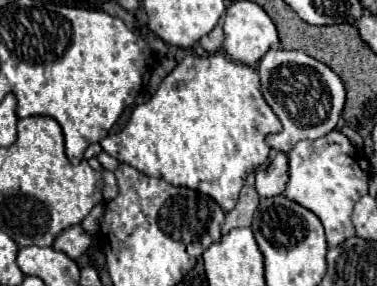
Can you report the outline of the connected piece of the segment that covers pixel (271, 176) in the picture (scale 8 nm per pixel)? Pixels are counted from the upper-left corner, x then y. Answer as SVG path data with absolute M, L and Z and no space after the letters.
M277 153L277 157L261 167L255 175L255 189L259 193L259 197L269 199L275 195L281 195L285 185L289 179L289 169L287 169L287 155L285 153Z

